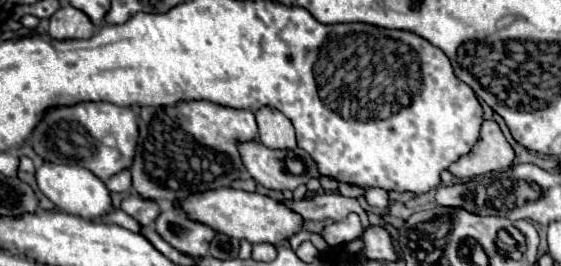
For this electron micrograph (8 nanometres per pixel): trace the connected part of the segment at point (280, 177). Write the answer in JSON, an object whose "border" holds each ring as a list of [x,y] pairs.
{"border":[[[243,141],[243,143],[237,143],[237,149],[241,155],[241,163],[249,171],[249,175],[259,185],[263,185],[267,189],[277,189],[277,191],[289,189],[289,191],[293,191],[297,185],[307,183],[311,177],[319,177],[317,165],[313,165],[313,159],[299,147],[291,149],[291,151],[275,151],[275,149],[265,147],[259,141]]]}

